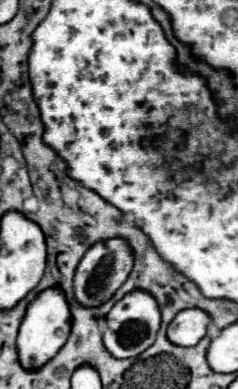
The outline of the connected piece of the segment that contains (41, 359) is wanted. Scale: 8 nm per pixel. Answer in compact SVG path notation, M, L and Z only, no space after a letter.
M53 286L39 292L35 300L29 302L25 318L19 328L19 336L17 336L17 350L19 350L21 366L31 370L49 362L59 352L59 348L67 342L69 332L71 332L71 312L69 312L69 304L61 286Z

